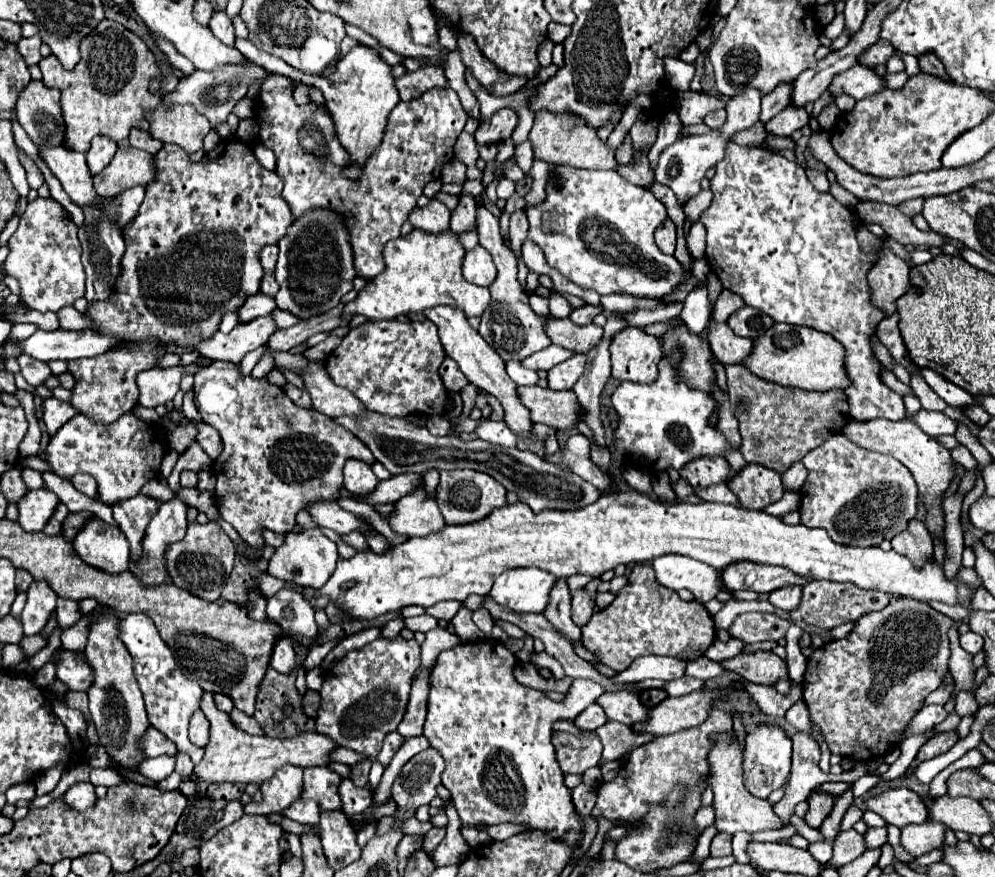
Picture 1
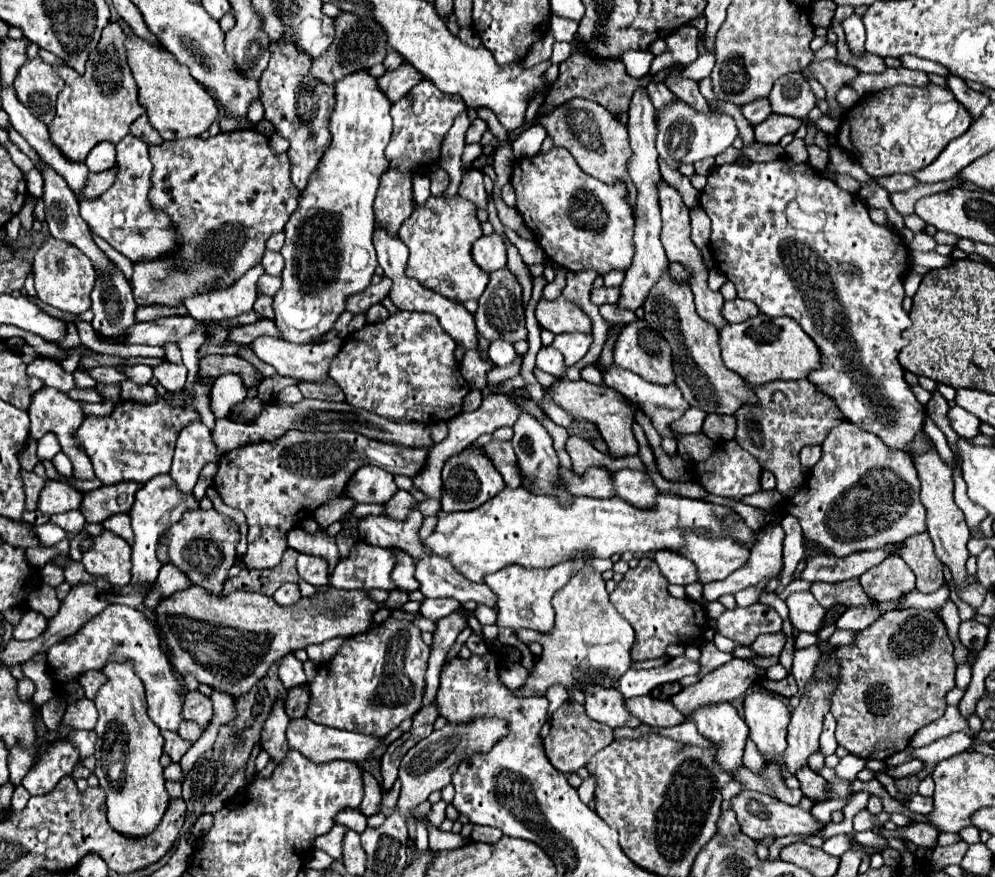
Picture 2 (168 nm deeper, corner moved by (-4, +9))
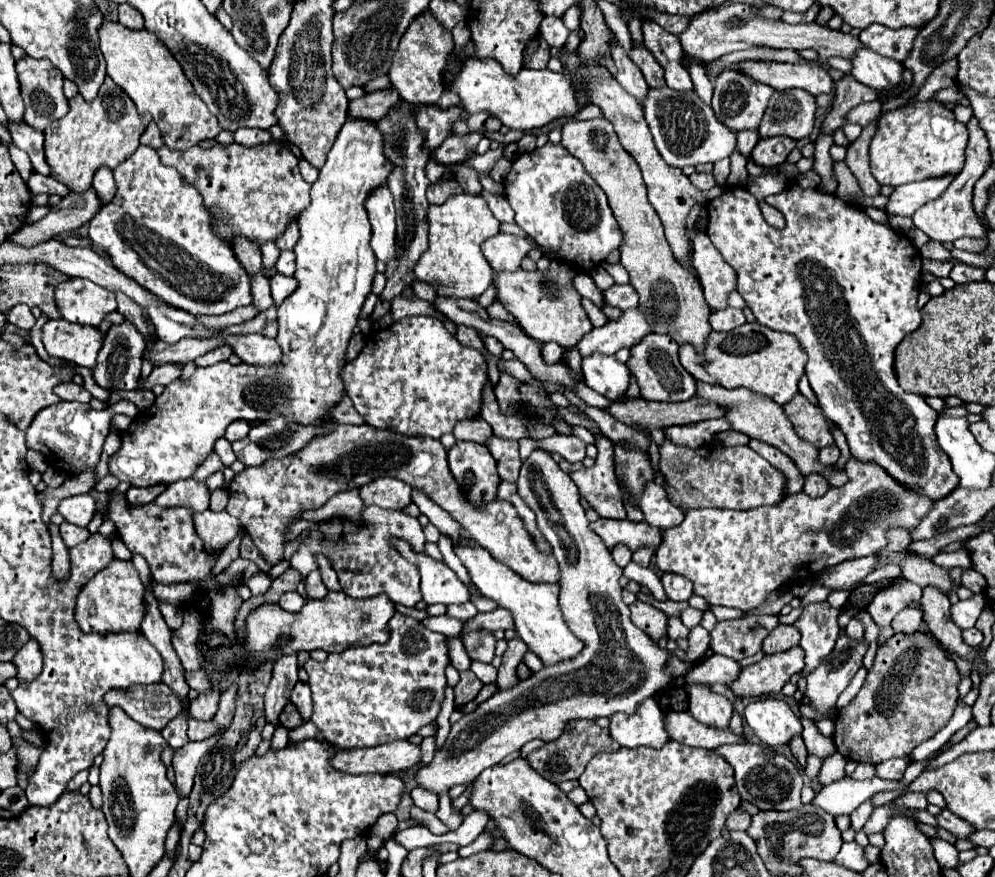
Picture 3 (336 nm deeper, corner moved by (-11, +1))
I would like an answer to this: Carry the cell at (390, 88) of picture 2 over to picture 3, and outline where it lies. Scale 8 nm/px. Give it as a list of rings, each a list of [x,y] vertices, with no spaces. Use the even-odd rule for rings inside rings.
[[[394,88],[376,90],[366,94],[364,98],[350,100],[348,116],[360,116],[368,120],[382,120],[394,106],[400,104],[400,96]]]

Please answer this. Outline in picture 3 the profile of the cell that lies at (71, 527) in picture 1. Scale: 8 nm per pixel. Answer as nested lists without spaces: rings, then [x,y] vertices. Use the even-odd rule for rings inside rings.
[[[164,484],[150,486],[150,488],[130,488],[124,496],[130,506],[144,506],[144,504],[150,504],[158,494],[162,494],[164,488],[166,488]]]

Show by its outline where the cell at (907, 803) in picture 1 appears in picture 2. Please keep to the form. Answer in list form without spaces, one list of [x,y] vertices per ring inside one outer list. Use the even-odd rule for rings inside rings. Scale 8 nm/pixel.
[[[919,794],[909,796],[909,802],[905,802],[907,808],[911,812],[919,812],[919,814],[931,814],[933,812],[933,800],[931,798],[923,798]]]

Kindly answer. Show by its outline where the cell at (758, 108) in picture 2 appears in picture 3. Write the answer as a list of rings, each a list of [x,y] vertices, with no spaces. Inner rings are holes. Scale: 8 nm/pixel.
[[[742,130],[742,132],[738,132],[738,150],[744,154],[744,156],[750,156],[750,152],[752,152],[752,148],[756,146],[756,142],[758,142],[758,130]]]

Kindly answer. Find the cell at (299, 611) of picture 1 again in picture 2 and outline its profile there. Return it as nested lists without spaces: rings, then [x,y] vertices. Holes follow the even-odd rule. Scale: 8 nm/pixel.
[[[283,584],[275,594],[273,594],[273,600],[281,606],[291,606],[295,604],[297,600],[301,600],[301,594],[299,594],[299,586],[297,584]]]

